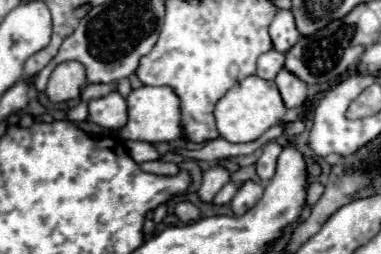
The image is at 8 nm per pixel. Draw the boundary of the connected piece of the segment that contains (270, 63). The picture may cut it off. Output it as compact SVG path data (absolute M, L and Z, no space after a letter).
M266 51L258 57L258 69L256 75L262 79L274 79L276 73L282 69L284 65L284 55L278 51Z

